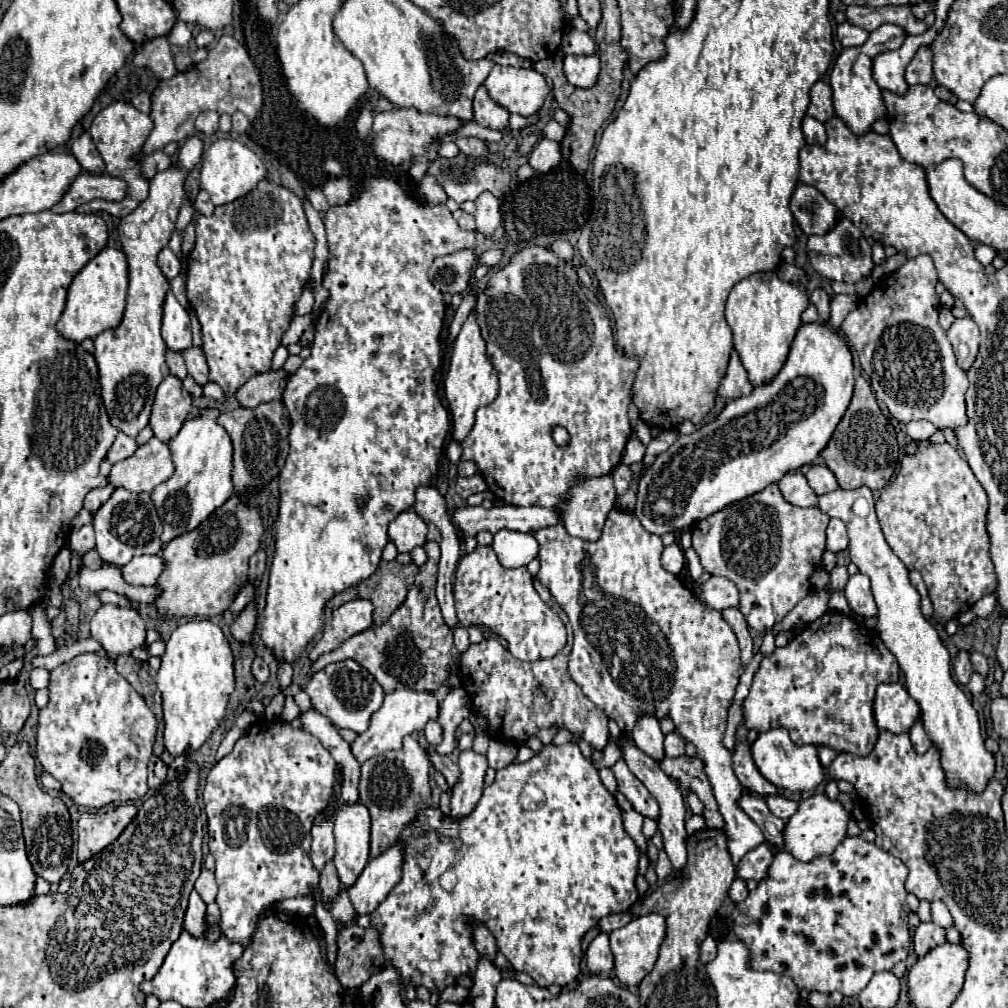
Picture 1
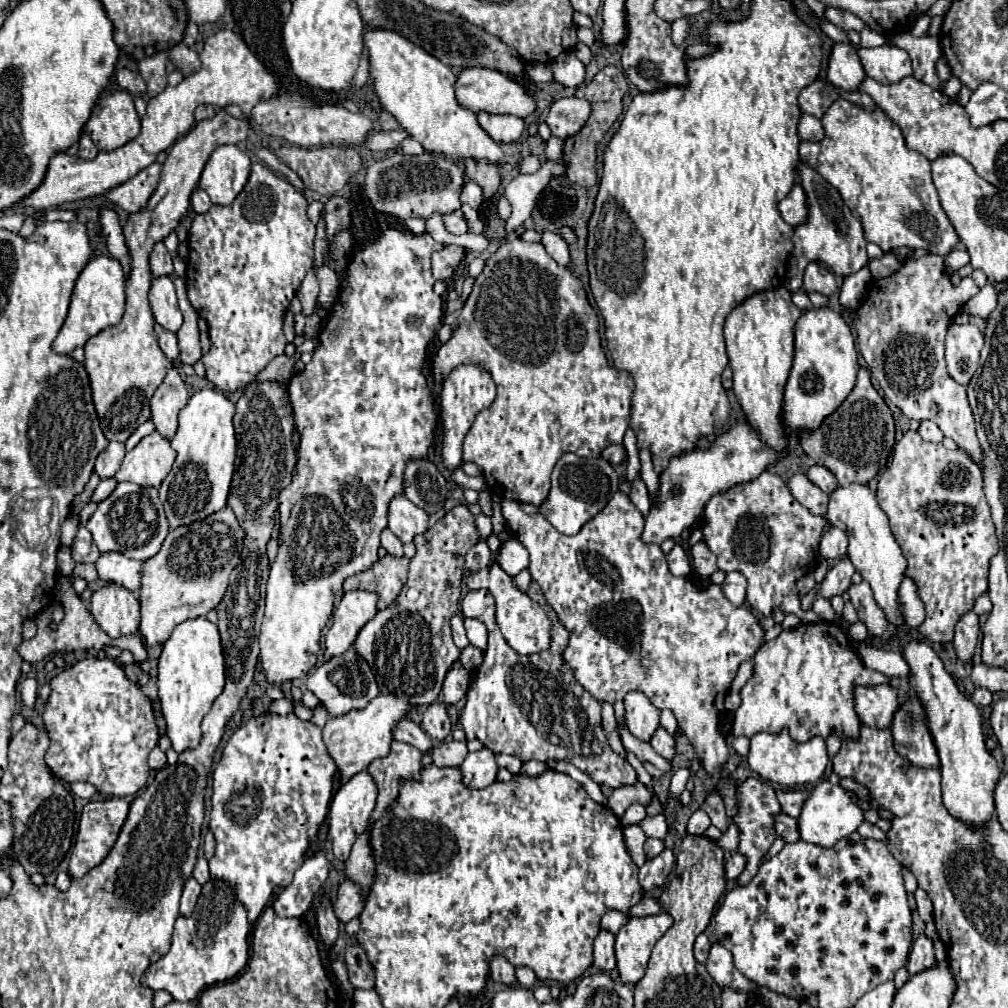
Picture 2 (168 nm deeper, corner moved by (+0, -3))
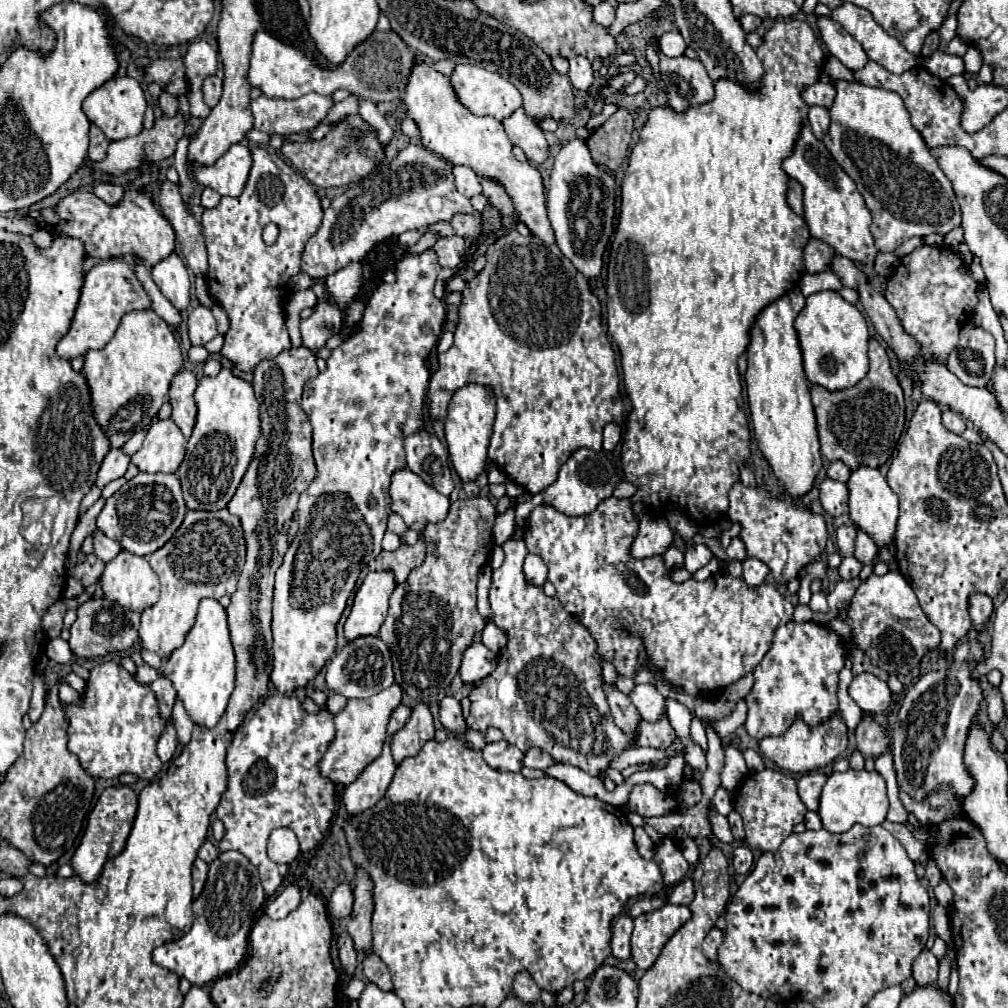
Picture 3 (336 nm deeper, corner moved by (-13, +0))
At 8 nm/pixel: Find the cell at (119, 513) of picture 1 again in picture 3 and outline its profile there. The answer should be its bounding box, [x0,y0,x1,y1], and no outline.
[97,472,187,556]

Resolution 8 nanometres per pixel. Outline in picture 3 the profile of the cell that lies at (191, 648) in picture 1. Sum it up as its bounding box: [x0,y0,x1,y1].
[165,600,235,730]

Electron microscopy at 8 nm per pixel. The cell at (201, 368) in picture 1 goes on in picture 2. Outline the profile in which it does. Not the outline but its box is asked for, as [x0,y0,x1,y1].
[170,273,202,365]

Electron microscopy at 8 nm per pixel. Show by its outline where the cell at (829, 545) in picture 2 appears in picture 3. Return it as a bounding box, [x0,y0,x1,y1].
[835,526,857,556]

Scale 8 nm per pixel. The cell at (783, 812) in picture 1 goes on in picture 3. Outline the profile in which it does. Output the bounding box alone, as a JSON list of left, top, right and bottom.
[797,772,827,810]

